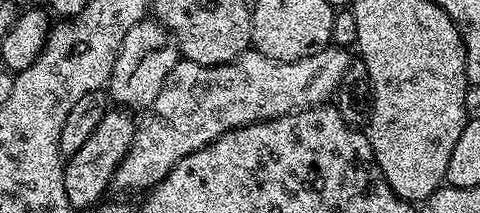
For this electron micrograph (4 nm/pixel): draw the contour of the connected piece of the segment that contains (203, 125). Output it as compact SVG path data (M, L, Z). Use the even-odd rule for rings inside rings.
M250 47L241 57L227 61L225 65L203 65L183 59L177 61L162 91L158 91L158 99L154 99L154 103L149 105L141 116L145 117L139 118L134 139L122 163L118 163L116 174L112 176L112 185L120 189L151 191L179 161L186 159L186 155L217 141L222 134L232 129L240 129L244 125L269 121L287 113L294 113L298 109L311 109L314 105L331 102L346 75L349 60L350 53L347 48L329 47L306 59L275 61Z

